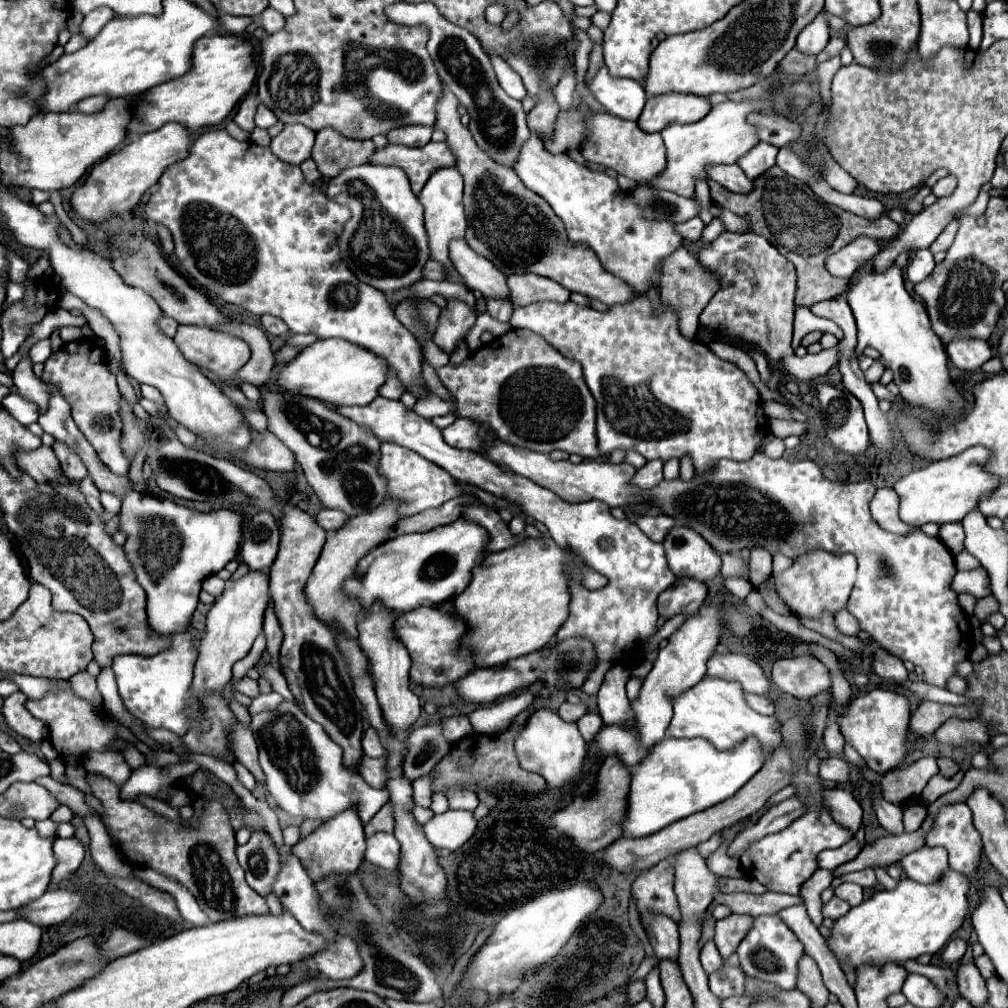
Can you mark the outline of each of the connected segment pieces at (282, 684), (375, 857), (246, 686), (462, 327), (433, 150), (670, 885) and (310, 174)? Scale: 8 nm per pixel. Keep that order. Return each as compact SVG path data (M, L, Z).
M266 666L262 676L272 684L274 692L278 692L278 694L280 694L280 696L284 696L284 698L294 700L294 698L292 698L292 694L290 694L290 690L288 690L288 684L286 684L286 680L284 680L282 672L280 672L276 666Z
M376 832L366 838L366 862L384 870L396 870L398 854L400 844L392 834Z
M242 678L238 684L232 684L232 688L238 690L238 692L242 692L242 694L246 694L246 696L250 696L250 698L256 698L260 694L258 682L250 680L250 678Z
M448 300L448 308L440 312L440 322L432 336L432 342L436 342L436 346L450 354L456 342L468 334L474 320L476 320L474 308L468 308L458 300Z
M428 142L422 148L408 148L408 146L388 144L386 148L376 150L376 154L368 162L402 168L410 178L412 192L420 194L426 180L436 170L454 166L454 156L444 142Z
M662 860L656 866L642 870L632 884L632 896L638 910L654 910L680 920L680 910L674 894L674 866L670 860Z
M308 158L308 160L304 160L302 164L300 164L300 168L302 168L302 172L304 172L304 176L306 176L306 182L316 182L318 178L320 178L320 172L318 172L318 168L316 168L316 164L314 164L314 160L312 158Z

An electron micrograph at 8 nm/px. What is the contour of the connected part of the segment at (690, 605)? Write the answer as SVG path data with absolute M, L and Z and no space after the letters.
M676 578L676 582L666 588L658 598L658 612L670 618L680 612L694 614L700 610L708 596L706 584L696 578Z

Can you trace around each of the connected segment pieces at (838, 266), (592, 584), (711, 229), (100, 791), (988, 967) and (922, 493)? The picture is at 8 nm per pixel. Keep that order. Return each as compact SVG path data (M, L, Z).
M866 236L864 238L856 238L854 242L850 242L848 246L844 246L836 254L828 256L826 270L832 276L838 276L838 278L852 278L852 274L856 272L856 268L862 262L874 258L878 252L880 252L880 246L878 246L876 240L866 238Z
M584 570L584 576L582 576L582 584L586 588L602 588L606 584L606 578L594 570Z
M714 218L714 220L710 222L710 226L706 226L706 228L704 228L702 242L704 242L704 244L708 244L708 242L712 242L714 238L718 238L722 232L724 232L724 224L722 224L722 220Z
M92 774L90 788L104 806L108 832L118 840L128 860L134 862L134 866L154 868L166 876L176 878L190 890L210 922L254 914L264 916L270 912L266 900L244 880L244 870L234 854L234 830L230 826L228 812L218 800L206 800L202 810L196 812L190 820L170 820L138 802L118 800L118 788L102 774Z
M982 954L982 956L978 956L976 960L976 966L978 966L978 970L980 970L980 974L982 974L982 978L992 978L994 974L996 974L996 970L994 970L994 964L992 964L992 960L986 956L986 954Z
M974 446L952 458L932 462L926 468L914 470L908 476L900 478L894 484L894 490L900 498L900 520L910 522L918 528L928 522L946 524L962 520L970 510L976 508L980 498L988 496L1000 484L996 476L984 472L984 462L988 460L988 456L990 452L986 448Z

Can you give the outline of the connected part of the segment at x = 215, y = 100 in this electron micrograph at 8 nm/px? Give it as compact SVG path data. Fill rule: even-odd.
M210 34L208 38L200 38L200 42L196 42L196 50L192 50L192 70L188 70L184 78L170 78L168 82L140 94L138 106L134 108L128 124L128 136L152 132L166 122L178 122L188 130L216 126L232 112L238 100L248 94L254 76L254 54L244 36Z

